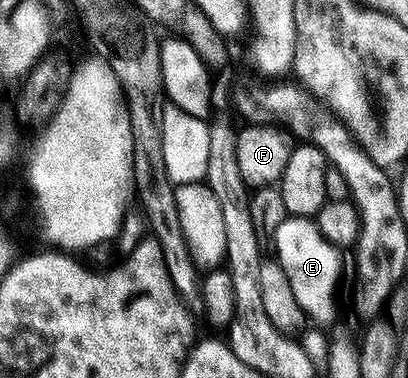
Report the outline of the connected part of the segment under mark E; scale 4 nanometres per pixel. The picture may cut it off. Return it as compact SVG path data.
M285 217L278 224L274 241L276 241L275 261L279 262L280 267L286 272L286 280L290 280L290 292L294 292L294 300L298 300L305 315L311 321L313 318L316 322L335 323L338 318L336 317L336 281L340 278L341 251L324 239L322 232L316 227L312 218Z

